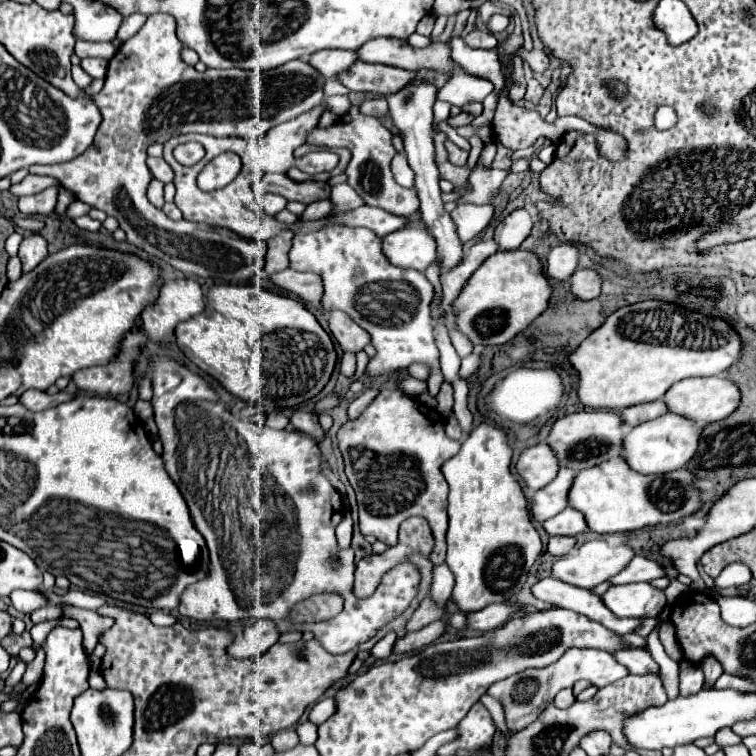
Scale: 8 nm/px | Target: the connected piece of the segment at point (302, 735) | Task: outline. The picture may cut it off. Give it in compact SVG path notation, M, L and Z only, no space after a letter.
M313 723L297 725L297 735L303 745L313 745L317 741L317 727Z

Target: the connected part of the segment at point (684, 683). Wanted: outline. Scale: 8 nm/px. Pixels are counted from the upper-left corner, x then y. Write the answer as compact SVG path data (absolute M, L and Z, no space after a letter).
M681 661L679 663L679 693L681 695L695 695L703 689L705 685L705 675L699 669L699 665Z

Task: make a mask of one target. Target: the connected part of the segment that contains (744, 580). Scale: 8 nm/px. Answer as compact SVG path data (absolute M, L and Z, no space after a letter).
M743 563L727 565L721 575L713 581L713 589L727 589L727 587L741 587L751 581L751 571Z

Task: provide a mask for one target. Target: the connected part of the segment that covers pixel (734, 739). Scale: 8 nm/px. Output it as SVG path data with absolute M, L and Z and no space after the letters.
M721 729L721 731L715 735L715 743L721 745L721 747L737 745L737 743L741 743L741 737L737 737L731 729Z

